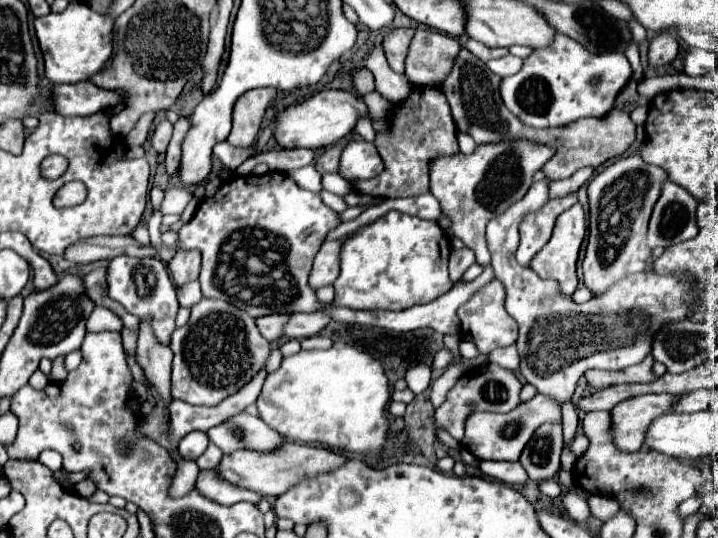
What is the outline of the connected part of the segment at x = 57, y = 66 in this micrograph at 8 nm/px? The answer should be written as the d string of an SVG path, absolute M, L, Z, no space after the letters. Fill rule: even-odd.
M71 2L59 14L35 18L35 34L45 58L45 76L53 84L77 84L97 74L113 54L113 18Z

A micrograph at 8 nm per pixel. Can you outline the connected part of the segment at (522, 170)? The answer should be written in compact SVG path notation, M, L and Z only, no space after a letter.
M513 138L505 142L489 142L487 146L477 146L473 154L459 152L453 158L433 158L433 166L429 170L431 194L439 200L443 214L447 214L453 222L451 230L446 233L453 238L461 238L465 246L475 252L477 264L487 266L491 262L491 254L485 242L487 222L523 198L523 194L533 184L533 174L551 156L551 146L533 140Z

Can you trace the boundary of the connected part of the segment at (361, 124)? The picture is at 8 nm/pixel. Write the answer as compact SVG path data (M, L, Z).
M362 115L358 118L355 132L367 142L374 141L376 132L372 126L372 120L368 115Z

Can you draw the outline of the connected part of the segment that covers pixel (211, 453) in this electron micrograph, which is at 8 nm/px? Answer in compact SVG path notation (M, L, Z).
M213 442L209 444L209 448L199 456L196 460L197 466L199 466L200 470L213 470L219 462L217 462L217 452L219 452L219 460L223 458L223 452L217 448L217 446L213 446Z

